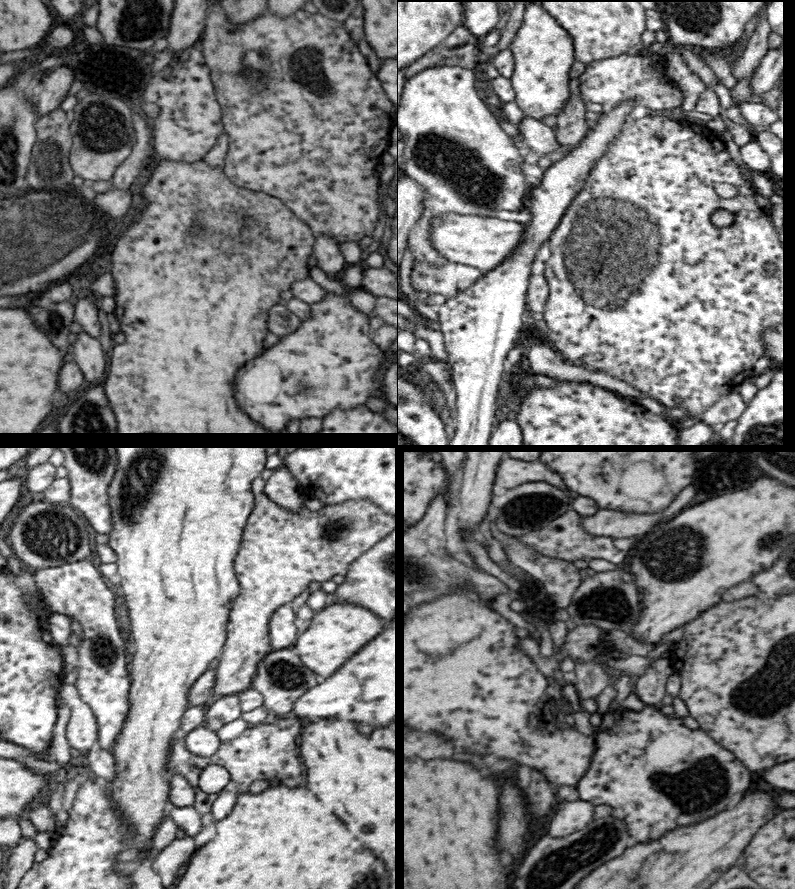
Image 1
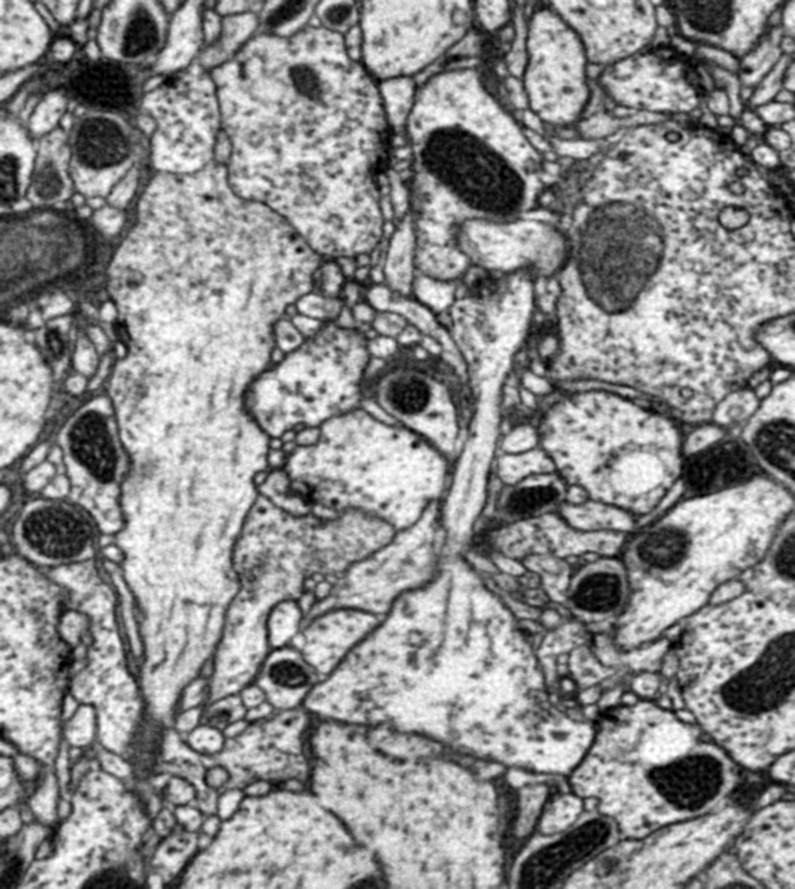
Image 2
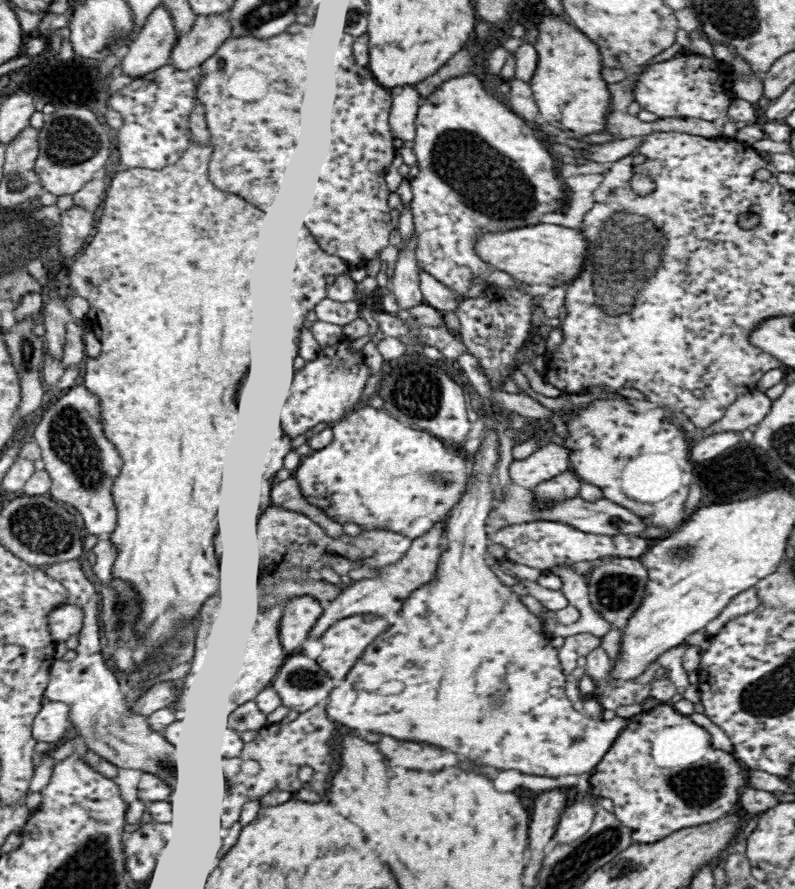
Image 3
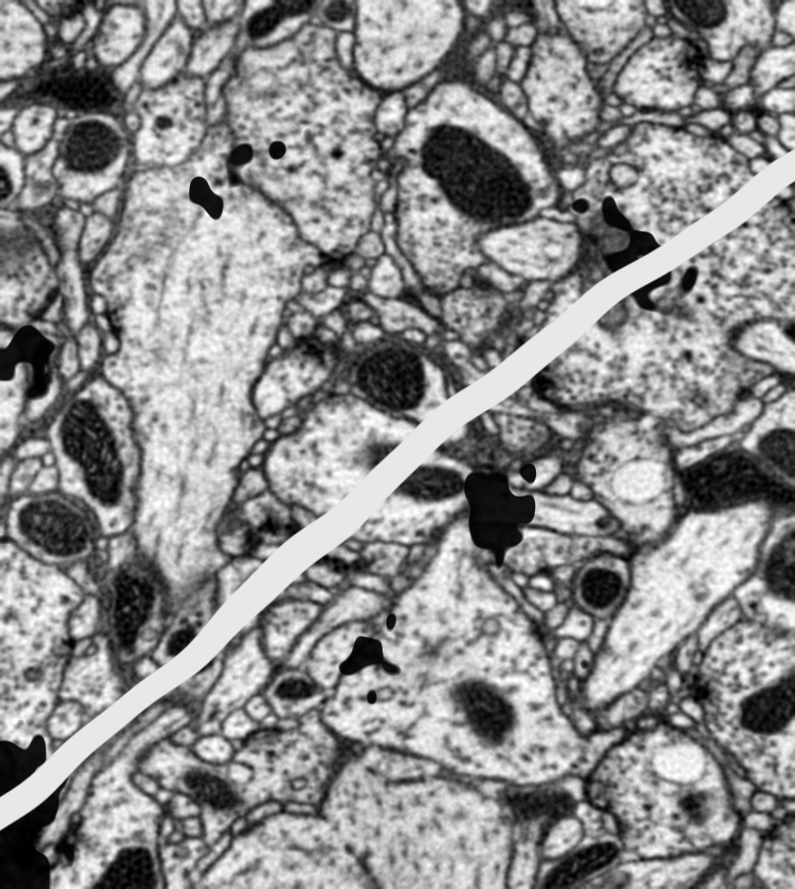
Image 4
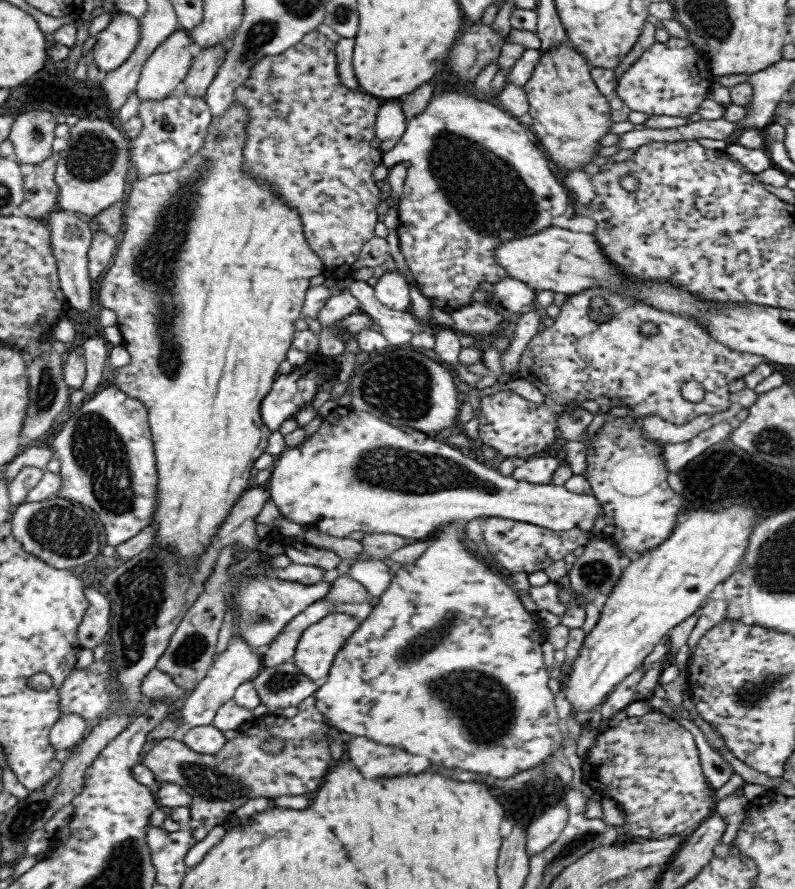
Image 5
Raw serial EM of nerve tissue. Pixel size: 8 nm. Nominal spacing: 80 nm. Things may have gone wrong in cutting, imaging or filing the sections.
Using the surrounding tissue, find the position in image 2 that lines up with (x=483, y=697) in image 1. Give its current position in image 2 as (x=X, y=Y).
(x=477, y=690)

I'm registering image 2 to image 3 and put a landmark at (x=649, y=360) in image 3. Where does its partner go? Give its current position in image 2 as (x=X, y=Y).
(x=640, y=358)

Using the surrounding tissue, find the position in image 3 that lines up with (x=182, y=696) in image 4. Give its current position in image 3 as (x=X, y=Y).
(x=154, y=682)

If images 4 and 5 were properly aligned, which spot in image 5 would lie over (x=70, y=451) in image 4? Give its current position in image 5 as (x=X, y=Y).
(x=76, y=459)

